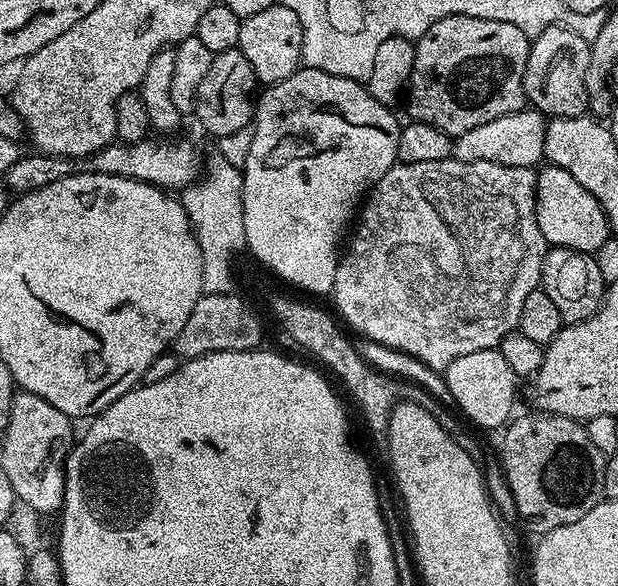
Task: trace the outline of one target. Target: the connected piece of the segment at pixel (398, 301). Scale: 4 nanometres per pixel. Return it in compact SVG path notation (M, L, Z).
M453 156L444 160L428 160L428 164L398 162L388 172L384 172L384 176L380 176L378 183L370 187L361 203L360 213L356 218L358 231L349 235L348 245L338 261L332 299L338 305L337 313L341 321L351 331L359 330L364 337L371 338L382 346L391 346L392 349L423 362L428 369L438 372L445 372L452 360L468 356L468 352L501 347L504 336L518 329L520 308L524 308L528 292L539 289L542 281L542 258L546 254L548 243L536 224L535 177L535 171L528 167L506 167L504 164L489 163L488 160L466 163Z

